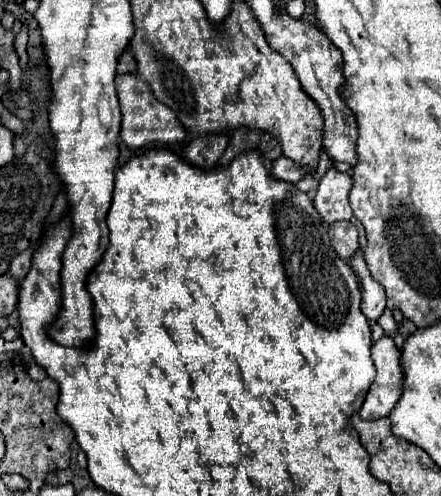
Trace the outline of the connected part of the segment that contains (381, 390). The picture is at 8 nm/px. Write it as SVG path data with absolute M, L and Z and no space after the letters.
M384 336L372 344L372 360L376 368L376 378L368 390L368 396L360 408L360 416L364 420L378 420L390 414L396 402L402 396L402 366L400 366L400 350L394 340Z

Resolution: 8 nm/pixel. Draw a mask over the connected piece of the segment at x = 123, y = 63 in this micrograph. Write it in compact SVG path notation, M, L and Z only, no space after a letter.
M126 50L122 56L120 56L120 64L118 64L118 74L124 74L124 72L136 72L136 60L132 56L130 50Z

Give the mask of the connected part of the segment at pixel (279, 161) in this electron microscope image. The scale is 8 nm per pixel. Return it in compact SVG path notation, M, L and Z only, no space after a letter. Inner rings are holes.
M280 156L272 162L272 172L270 176L274 180L282 180L282 182L298 182L302 180L302 166L298 166L296 162L292 162L290 158L286 156Z

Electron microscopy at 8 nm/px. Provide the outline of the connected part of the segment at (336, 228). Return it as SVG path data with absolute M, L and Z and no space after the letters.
M340 220L330 226L330 242L342 260L348 260L358 250L358 232L352 222Z

